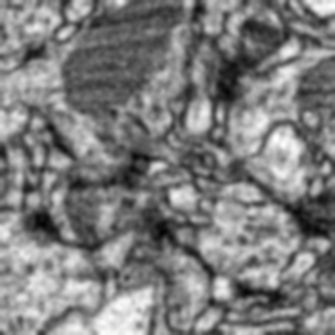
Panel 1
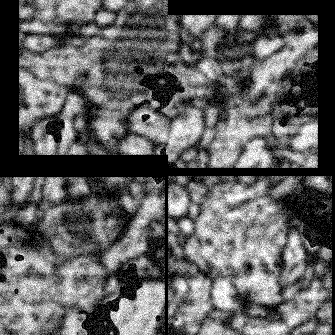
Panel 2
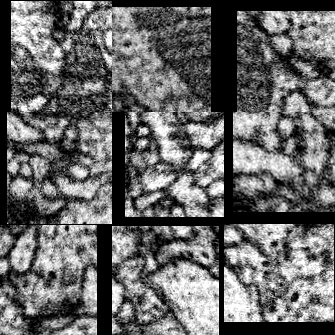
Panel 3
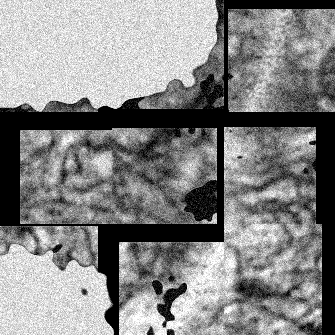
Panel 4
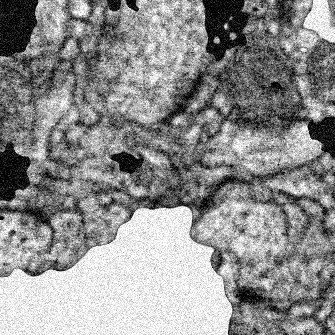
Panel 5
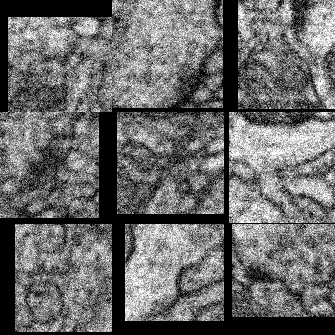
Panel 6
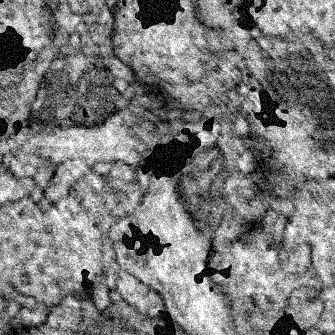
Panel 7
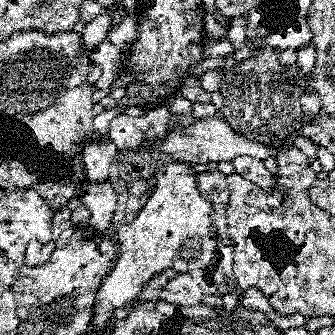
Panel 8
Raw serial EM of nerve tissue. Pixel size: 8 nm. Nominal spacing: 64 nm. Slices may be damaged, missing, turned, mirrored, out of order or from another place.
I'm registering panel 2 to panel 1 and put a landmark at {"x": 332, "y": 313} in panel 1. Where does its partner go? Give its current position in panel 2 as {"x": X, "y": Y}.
{"x": 324, "y": 332}

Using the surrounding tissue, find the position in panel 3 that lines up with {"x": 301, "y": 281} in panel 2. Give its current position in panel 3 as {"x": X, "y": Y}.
{"x": 11, "y": 291}

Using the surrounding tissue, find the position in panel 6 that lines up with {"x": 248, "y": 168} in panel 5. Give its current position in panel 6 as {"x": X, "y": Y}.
{"x": 251, "y": 165}

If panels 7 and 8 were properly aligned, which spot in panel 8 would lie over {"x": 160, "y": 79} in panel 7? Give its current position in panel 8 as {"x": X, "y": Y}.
{"x": 169, "y": 80}

